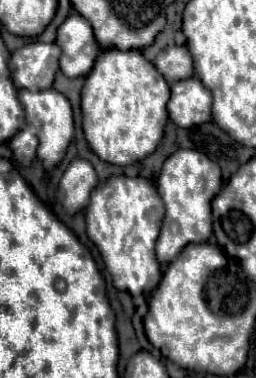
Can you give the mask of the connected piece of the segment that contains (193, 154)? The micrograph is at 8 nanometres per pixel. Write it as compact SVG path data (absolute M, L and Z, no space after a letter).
M194 149L174 151L162 165L156 187L166 205L166 217L156 243L156 257L160 263L170 263L188 243L204 243L212 235L210 201L220 191L220 167L204 153Z

